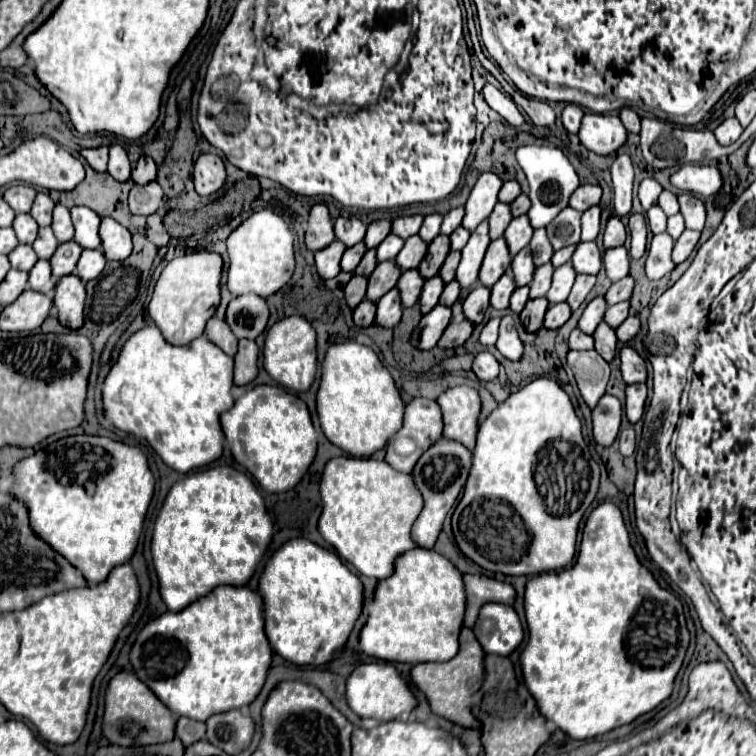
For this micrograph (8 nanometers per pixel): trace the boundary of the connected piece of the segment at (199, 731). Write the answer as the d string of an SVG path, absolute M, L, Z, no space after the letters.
M178 718L176 724L176 736L186 744L192 746L194 742L202 740L206 734L206 724L204 722L196 722L192 718Z

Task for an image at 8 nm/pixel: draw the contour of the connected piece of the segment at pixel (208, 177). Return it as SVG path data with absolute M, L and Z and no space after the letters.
M202 154L194 166L194 188L200 196L218 192L226 182L224 160L216 154Z

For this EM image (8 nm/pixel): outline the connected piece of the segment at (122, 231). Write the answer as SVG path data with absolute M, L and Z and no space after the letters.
M102 218L100 236L108 260L126 260L132 254L132 234L114 218Z

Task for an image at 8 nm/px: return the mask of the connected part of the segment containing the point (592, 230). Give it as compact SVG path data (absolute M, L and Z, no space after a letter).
M594 206L592 210L586 210L582 214L582 240L596 240L600 232L600 206Z

